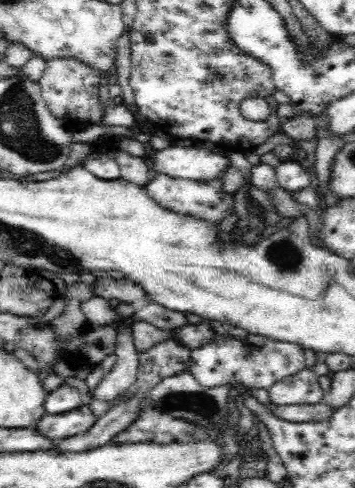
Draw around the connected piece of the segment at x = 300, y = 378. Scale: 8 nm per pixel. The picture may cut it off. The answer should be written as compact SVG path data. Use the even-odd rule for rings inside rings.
M309 369L297 372L294 376L287 376L268 391L272 404L277 404L278 406L314 405L323 401L323 394L325 394L320 386L320 370L311 371Z

